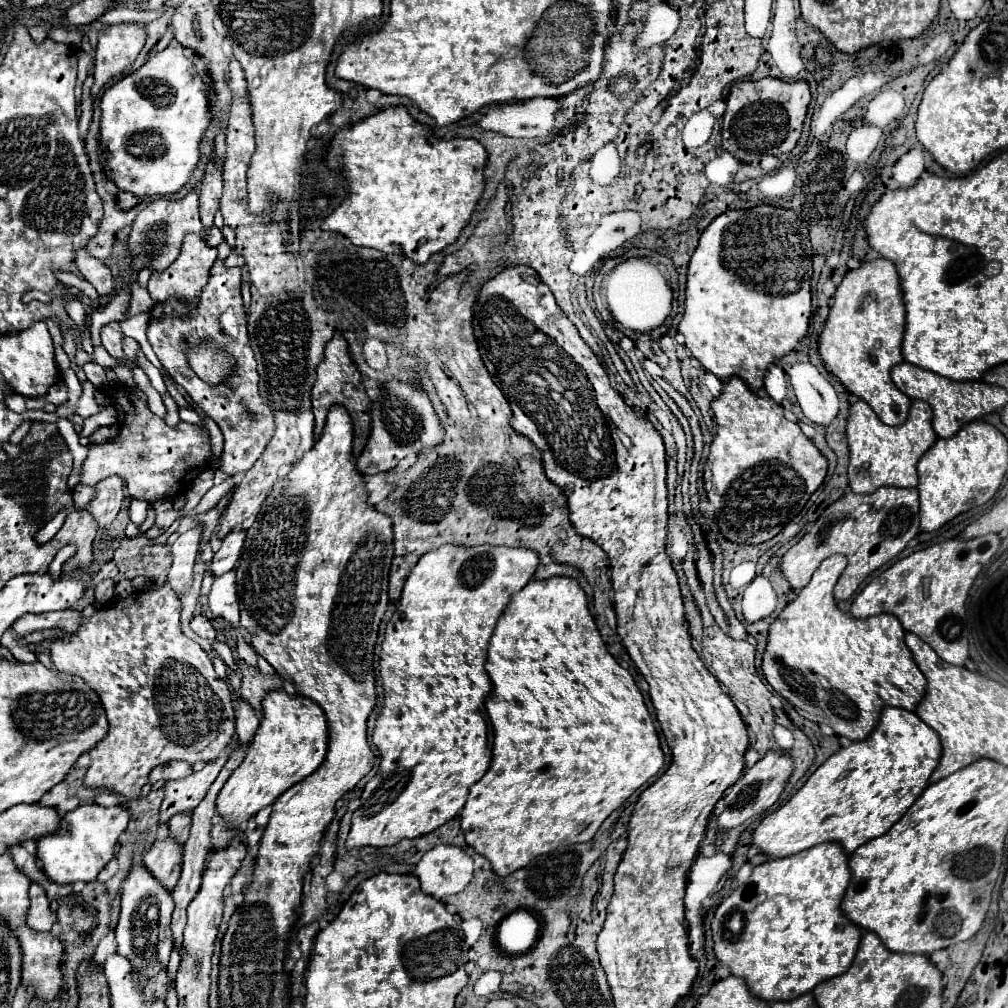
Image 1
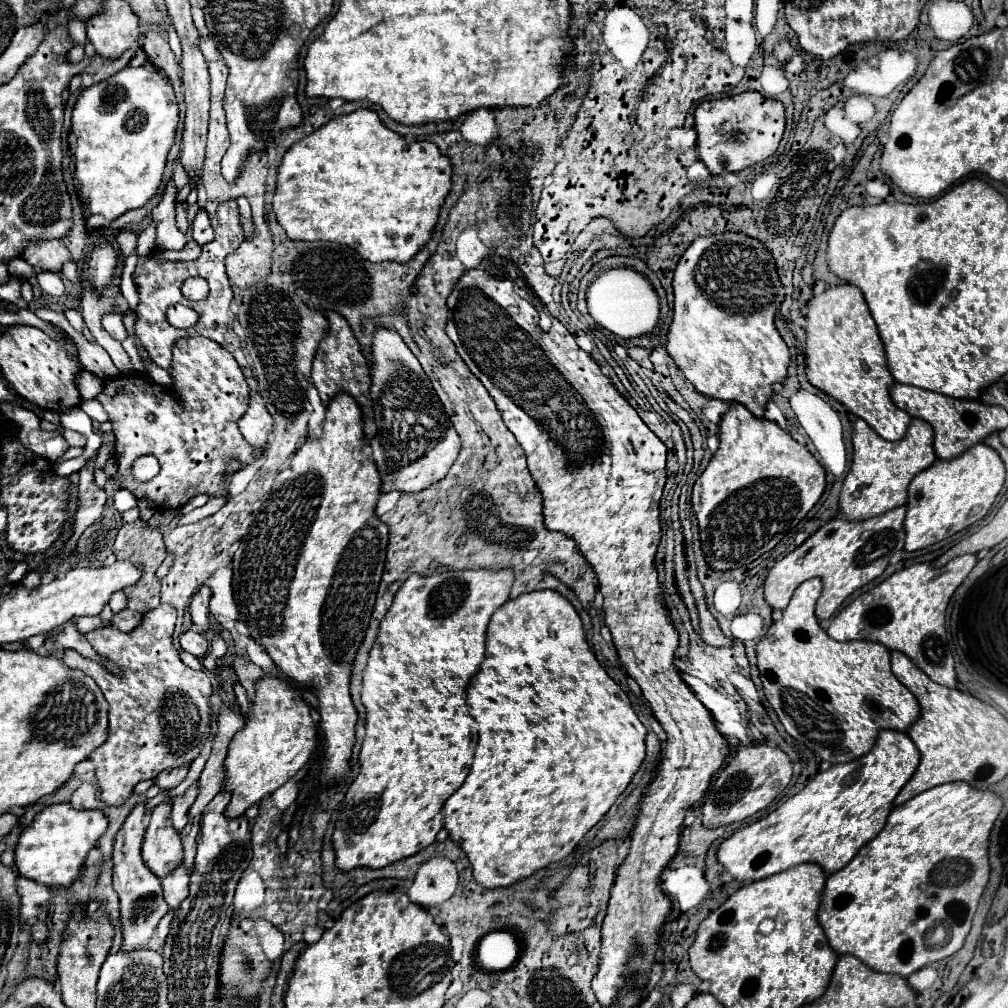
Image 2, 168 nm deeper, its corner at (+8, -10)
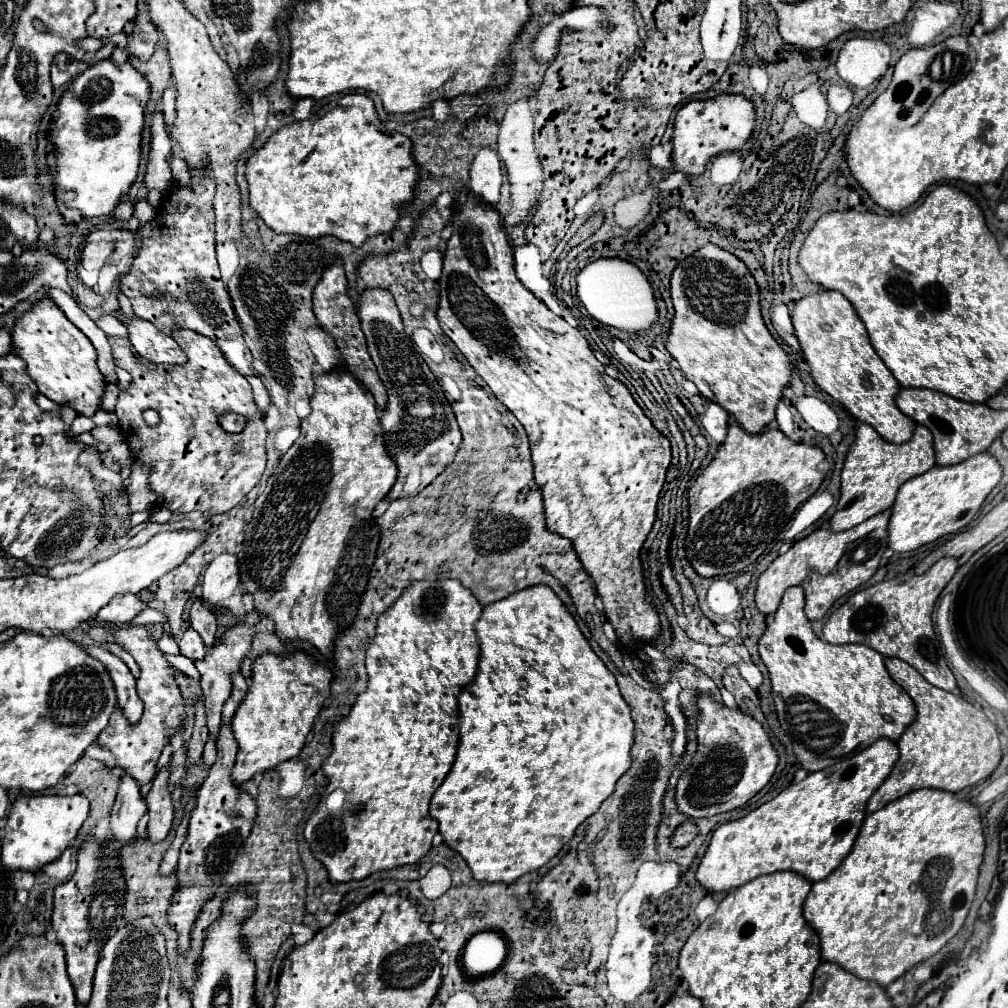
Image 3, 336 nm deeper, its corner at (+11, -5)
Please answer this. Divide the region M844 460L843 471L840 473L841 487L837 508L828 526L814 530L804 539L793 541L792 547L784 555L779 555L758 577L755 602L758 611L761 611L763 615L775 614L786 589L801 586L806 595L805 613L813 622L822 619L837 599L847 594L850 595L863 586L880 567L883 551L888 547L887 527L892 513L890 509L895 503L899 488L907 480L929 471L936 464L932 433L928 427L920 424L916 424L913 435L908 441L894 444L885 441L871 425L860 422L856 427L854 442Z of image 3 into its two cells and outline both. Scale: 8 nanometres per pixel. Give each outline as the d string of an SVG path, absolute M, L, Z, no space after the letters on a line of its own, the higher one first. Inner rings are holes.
M860 422L844 460L837 508L828 523L830 529L837 532L851 529L877 513L890 510L903 483L929 471L936 464L932 433L920 424L916 424L908 441L894 444L885 441L871 425Z
M891 510L882 511L841 532L823 526L804 539L793 541L792 547L784 555L779 555L758 577L755 594L758 611L765 616L775 614L785 590L801 586L806 595L806 616L812 622L822 619L837 599L858 590L880 567L883 551L888 547L887 527L891 513Z

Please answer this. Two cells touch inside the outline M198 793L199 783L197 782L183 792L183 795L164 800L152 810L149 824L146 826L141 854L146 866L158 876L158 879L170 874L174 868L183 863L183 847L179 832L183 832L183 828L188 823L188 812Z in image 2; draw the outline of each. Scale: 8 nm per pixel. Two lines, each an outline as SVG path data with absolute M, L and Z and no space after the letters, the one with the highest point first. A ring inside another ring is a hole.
M197 782L192 784L186 792L183 792L183 795L171 799L171 820L177 832L183 832L183 828L186 826L186 823L188 823L188 812L192 807L192 803L196 800L198 793L199 783Z
M164 800L153 808L142 843L142 858L158 879L183 863L181 837L174 829L171 811L171 800Z

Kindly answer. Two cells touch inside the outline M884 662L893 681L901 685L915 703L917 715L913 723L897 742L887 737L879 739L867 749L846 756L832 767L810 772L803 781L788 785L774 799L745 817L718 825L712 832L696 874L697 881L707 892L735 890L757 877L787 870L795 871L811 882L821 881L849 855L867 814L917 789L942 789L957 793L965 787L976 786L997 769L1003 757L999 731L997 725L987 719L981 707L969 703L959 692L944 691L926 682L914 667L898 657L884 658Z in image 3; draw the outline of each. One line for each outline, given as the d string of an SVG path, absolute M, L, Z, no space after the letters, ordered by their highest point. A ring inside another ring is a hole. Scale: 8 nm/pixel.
M898 657L884 658L887 672L913 699L916 718L897 740L900 757L893 772L867 802L867 814L874 813L917 789L962 791L987 779L1001 763L1003 751L997 725L987 719L981 707L969 703L959 692L944 691L926 682L921 674Z
M887 737L879 739L867 749L846 756L832 767L810 772L803 781L788 785L774 799L745 817L718 825L700 861L697 881L711 893L735 890L757 877L787 870L795 871L811 882L821 881L837 869L855 846L855 840L867 817L867 802L891 775L899 757L896 741Z

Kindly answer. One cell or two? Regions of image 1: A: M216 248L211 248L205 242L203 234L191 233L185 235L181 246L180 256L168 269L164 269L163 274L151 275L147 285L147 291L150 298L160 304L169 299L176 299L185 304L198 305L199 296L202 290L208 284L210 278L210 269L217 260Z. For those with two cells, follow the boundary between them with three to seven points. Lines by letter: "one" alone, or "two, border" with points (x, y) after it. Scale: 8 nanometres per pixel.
A: one

